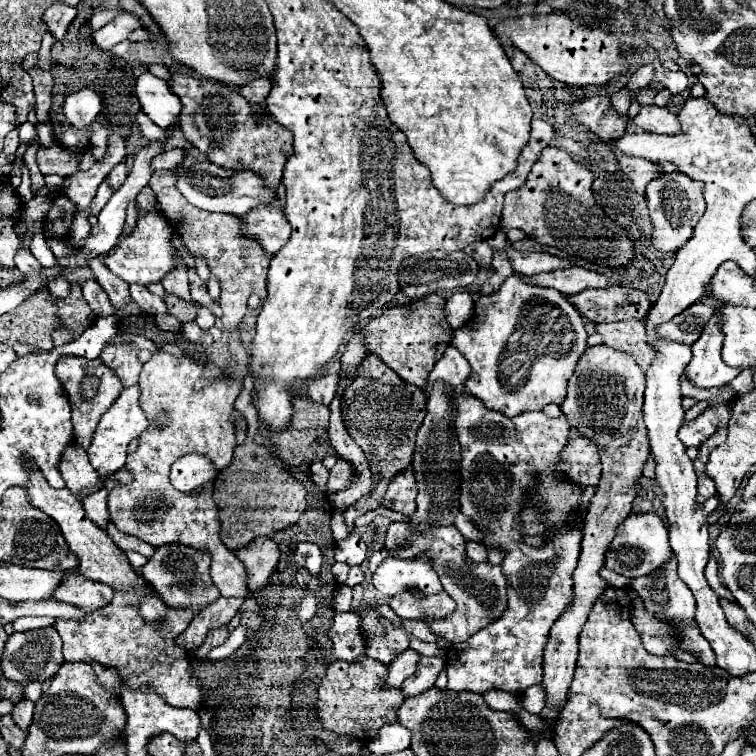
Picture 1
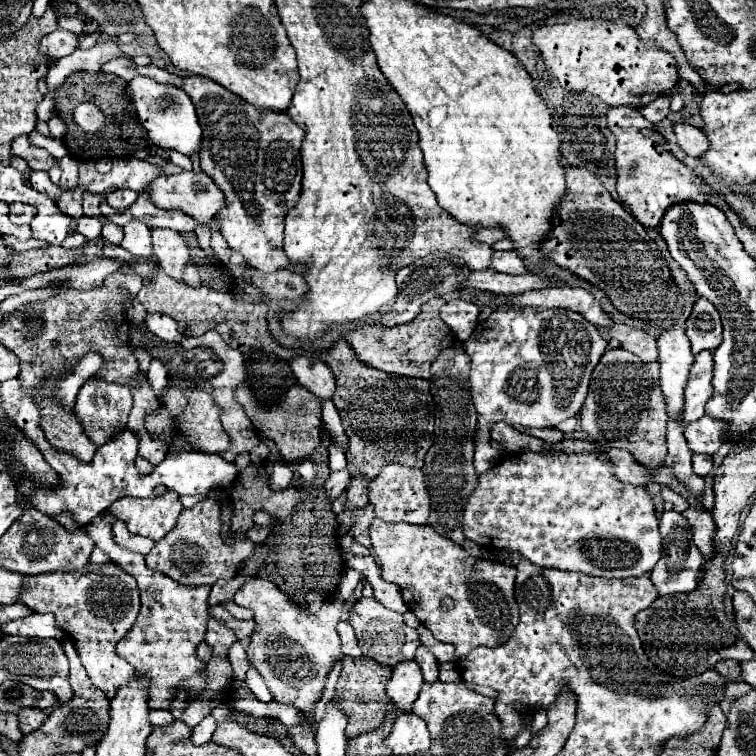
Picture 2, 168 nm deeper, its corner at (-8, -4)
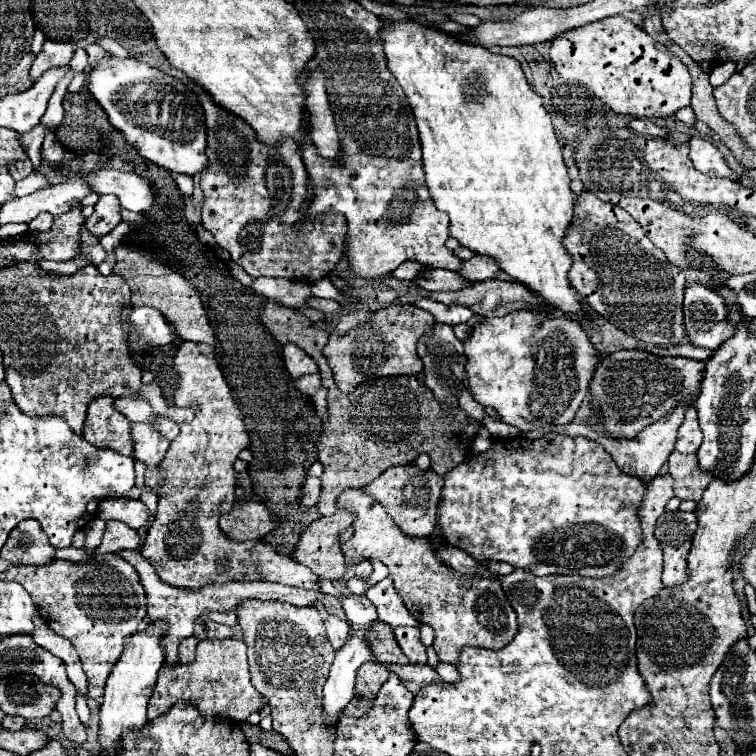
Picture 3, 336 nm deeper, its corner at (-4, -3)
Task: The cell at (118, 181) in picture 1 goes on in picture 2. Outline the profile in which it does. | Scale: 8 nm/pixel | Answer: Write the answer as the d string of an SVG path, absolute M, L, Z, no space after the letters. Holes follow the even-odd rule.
M114 190L114 192L110 192L108 196L106 196L106 202L110 204L110 206L114 206L116 210L124 210L124 208L128 208L130 204L134 204L134 200L136 200L136 192L134 190Z

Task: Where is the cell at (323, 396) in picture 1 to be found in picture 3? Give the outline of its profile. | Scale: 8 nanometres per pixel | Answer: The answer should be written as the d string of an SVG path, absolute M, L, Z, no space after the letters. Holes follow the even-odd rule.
M294 343L284 345L282 355L284 355L284 365L294 379L300 375L306 375L306 373L318 373L316 361L312 357L308 357L298 345L294 345Z

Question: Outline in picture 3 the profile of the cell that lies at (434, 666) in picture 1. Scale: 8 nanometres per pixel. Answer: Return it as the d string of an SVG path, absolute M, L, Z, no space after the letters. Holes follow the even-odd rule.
M394 627L394 637L402 653L410 659L410 663L426 665L426 647L422 645L420 633L416 627Z

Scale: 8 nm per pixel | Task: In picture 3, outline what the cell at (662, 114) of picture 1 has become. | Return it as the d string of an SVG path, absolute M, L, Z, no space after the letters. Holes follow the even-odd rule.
M700 137L690 139L690 159L692 159L694 167L708 177L724 177L724 179L732 179L732 181L740 179L740 175L734 173L726 165L722 153L706 139L700 139Z

